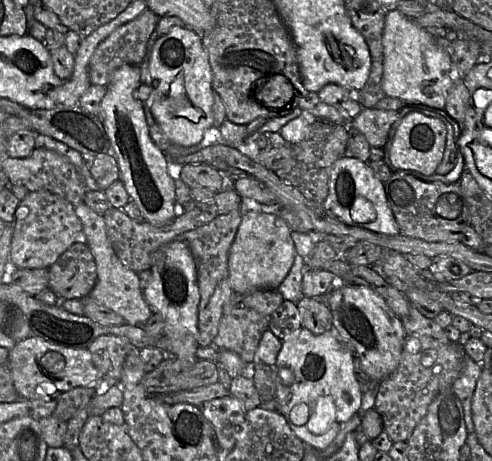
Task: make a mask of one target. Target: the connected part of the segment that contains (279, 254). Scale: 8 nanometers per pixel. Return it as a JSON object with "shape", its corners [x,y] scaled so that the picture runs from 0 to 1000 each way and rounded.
{"shape":[[[502,458],[490,471],[463,555],[465,612],[476,636],[563,627],[591,584],[602,553],[589,495],[563,464]]]}

